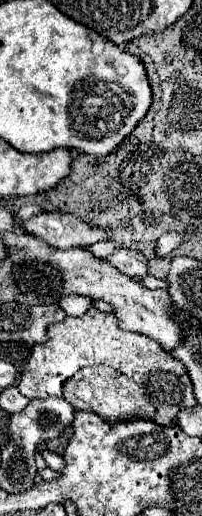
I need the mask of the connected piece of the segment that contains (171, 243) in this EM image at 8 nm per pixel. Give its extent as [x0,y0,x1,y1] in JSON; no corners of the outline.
[156,233,184,257]

